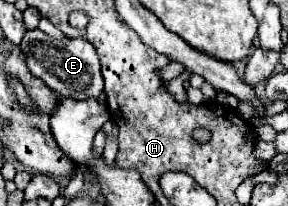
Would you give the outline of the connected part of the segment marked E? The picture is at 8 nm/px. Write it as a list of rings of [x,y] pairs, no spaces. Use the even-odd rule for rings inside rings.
[[[34,29],[34,31],[26,31],[20,49],[30,73],[42,79],[58,95],[72,99],[88,99],[88,97],[96,99],[102,93],[104,79],[100,73],[100,59],[98,53],[94,51],[94,45],[90,45],[90,41],[68,39],[66,43],[56,43],[56,39],[52,39],[50,35],[42,33],[40,29]]]

